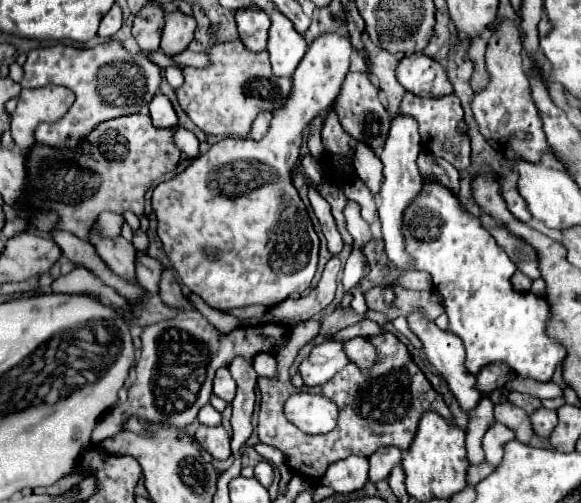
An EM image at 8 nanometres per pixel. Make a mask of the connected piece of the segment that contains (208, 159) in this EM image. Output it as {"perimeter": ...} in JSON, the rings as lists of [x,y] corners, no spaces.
{"perimeter":[[[343,34],[319,36],[297,70],[293,72],[293,90],[281,110],[273,112],[269,134],[255,142],[251,138],[225,138],[213,144],[205,154],[197,156],[183,172],[155,186],[151,206],[157,214],[157,234],[165,252],[181,278],[181,282],[211,308],[233,310],[249,304],[263,304],[267,308],[283,302],[291,294],[303,294],[317,270],[319,238],[313,230],[311,218],[305,210],[297,188],[291,182],[291,168],[299,158],[299,144],[303,130],[323,110],[327,110],[349,72],[353,46]]]}

